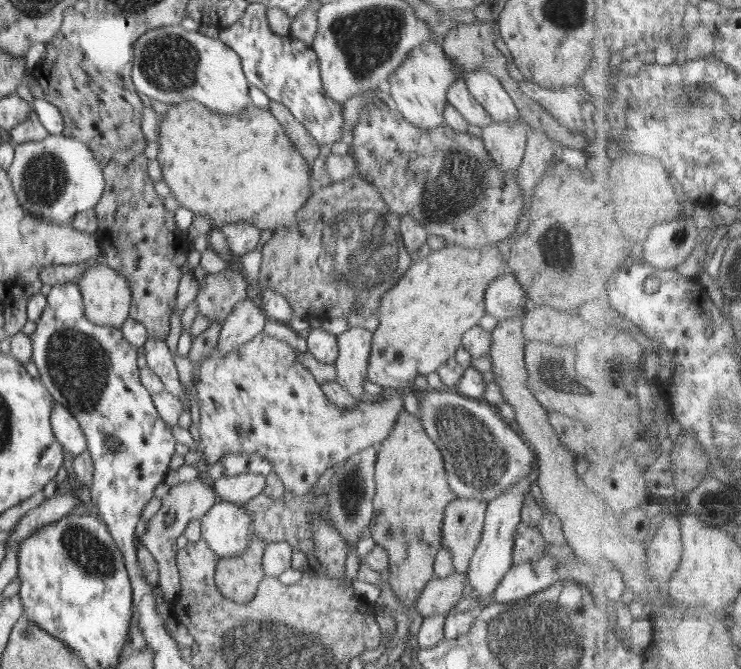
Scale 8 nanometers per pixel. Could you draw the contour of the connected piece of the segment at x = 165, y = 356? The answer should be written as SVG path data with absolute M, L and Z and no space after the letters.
M149 337L144 344L147 367L153 370L163 382L165 390L177 396L183 402L183 410L189 404L188 397L182 391L182 383L176 371L173 353L163 339Z

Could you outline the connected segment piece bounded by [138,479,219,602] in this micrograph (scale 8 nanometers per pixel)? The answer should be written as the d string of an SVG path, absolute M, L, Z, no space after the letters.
M202 480L184 482L170 488L170 492L162 499L160 510L144 524L147 531L138 539L138 543L144 545L158 563L159 583L157 586L166 601L172 602L180 593L180 576L175 557L176 538L185 532L190 521L201 520L208 510L217 504L218 500L217 493Z

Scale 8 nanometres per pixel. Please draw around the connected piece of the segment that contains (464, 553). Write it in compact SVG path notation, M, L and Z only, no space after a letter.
M456 498L446 506L441 546L452 552L454 568L460 573L466 572L481 541L487 504L482 500Z

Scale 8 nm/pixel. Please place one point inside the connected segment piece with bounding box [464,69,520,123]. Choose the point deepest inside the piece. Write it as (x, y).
(487, 89)

